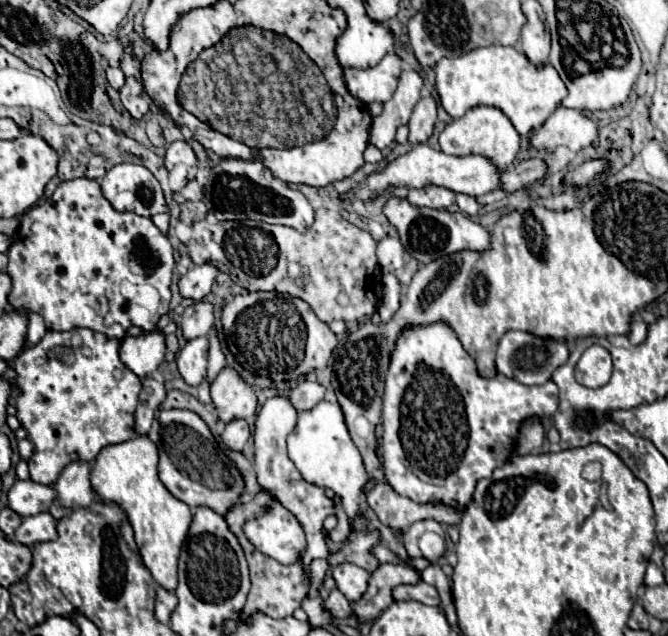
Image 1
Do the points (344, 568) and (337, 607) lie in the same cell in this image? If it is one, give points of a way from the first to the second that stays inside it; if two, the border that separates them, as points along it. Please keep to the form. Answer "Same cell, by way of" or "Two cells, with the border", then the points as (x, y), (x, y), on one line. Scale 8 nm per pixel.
Two cells, with the border (336, 588), (347, 598), (347, 601), (351, 602), (352, 604)

